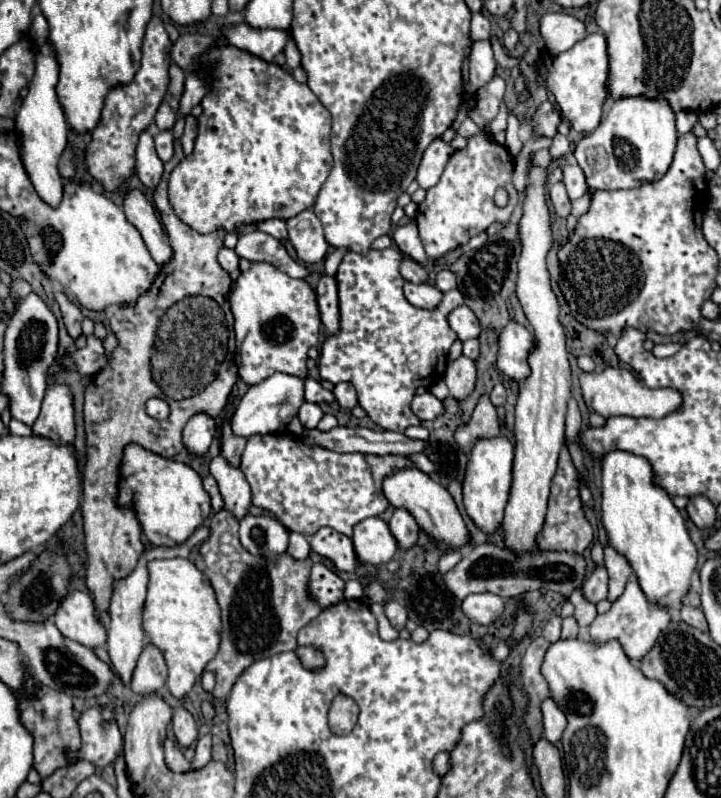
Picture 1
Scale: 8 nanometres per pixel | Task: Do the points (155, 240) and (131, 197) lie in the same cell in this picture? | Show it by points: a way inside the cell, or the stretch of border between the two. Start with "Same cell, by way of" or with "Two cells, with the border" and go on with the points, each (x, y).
Same cell, by way of (154, 239)

